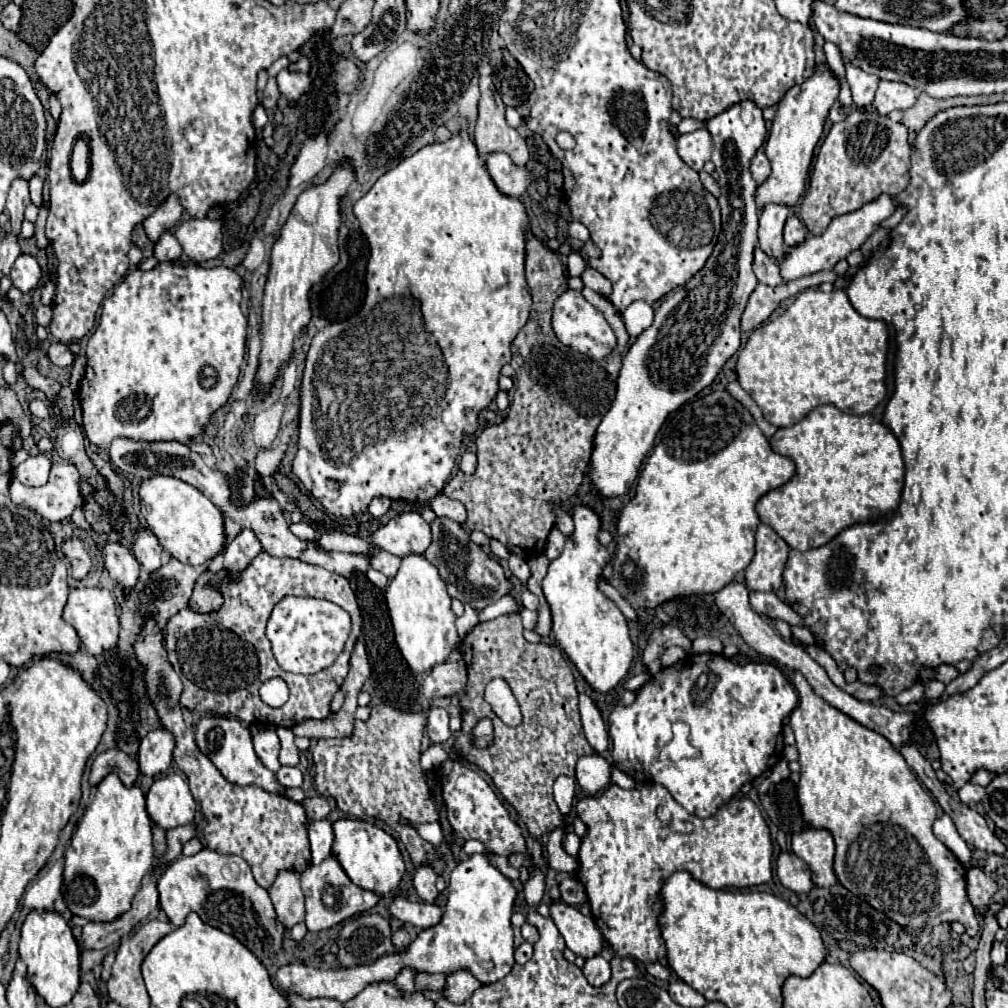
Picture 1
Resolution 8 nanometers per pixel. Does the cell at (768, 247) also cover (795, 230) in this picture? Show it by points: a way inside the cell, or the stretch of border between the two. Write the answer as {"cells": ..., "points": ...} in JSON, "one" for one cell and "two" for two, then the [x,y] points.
{"cells":"two","points":[[787,249],[784,244],[783,231],[786,220],[793,211]]}

